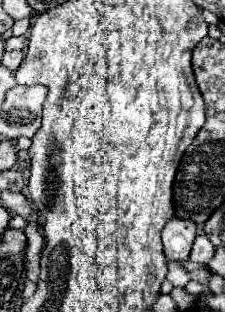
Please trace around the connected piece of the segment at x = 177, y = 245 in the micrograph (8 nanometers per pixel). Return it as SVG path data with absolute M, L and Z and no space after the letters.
M172 218L162 230L164 254L168 260L188 260L194 238L196 238L196 224L192 220L178 220Z

